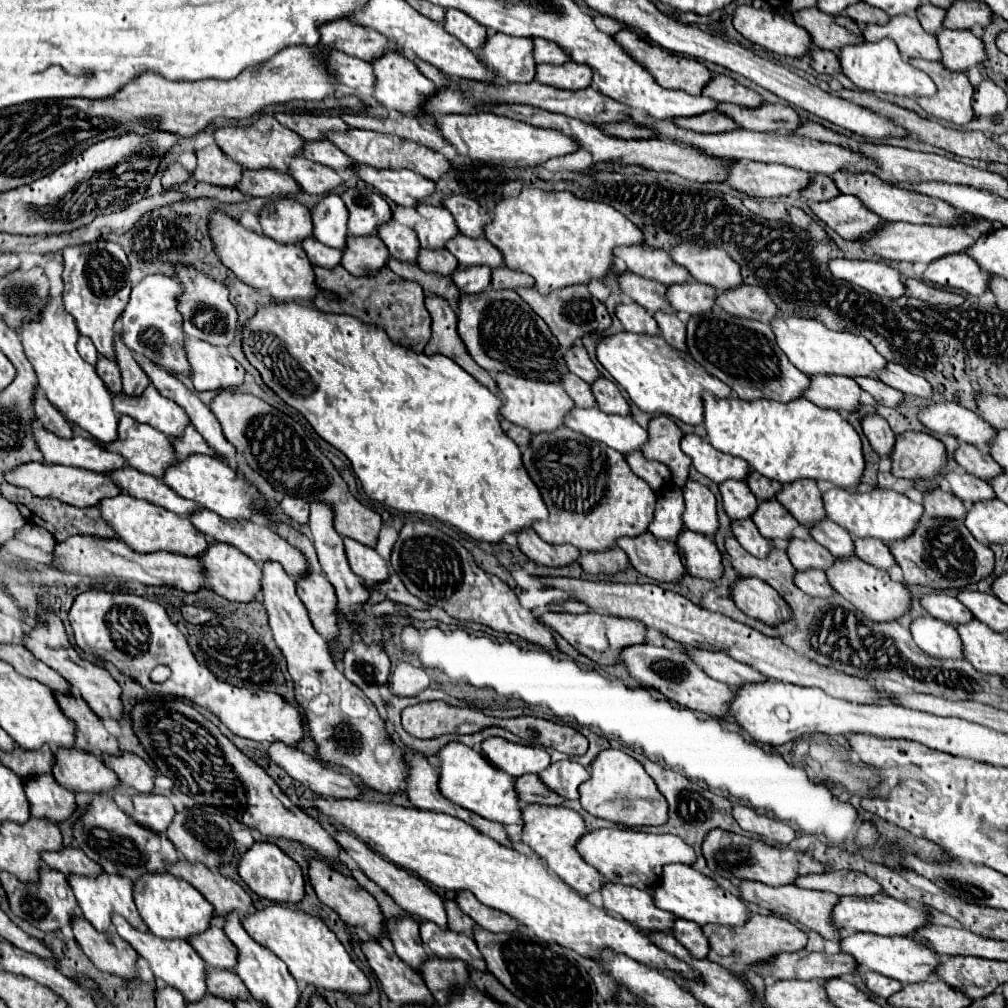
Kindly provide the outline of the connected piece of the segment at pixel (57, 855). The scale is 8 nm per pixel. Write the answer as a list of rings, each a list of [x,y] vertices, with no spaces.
[[[64,848],[62,852],[44,852],[42,860],[46,862],[46,866],[50,866],[66,876],[72,876],[72,874],[100,876],[100,872],[102,872],[100,864],[92,862],[82,850],[76,850],[76,848]]]

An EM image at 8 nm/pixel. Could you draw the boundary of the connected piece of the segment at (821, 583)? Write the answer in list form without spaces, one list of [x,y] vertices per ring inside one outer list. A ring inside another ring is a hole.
[[[820,570],[798,572],[798,574],[794,576],[794,580],[796,580],[796,586],[798,586],[800,590],[804,590],[806,594],[810,594],[810,596],[828,598],[828,596],[834,594],[834,590],[832,590],[832,586],[830,586],[826,574],[820,572]]]

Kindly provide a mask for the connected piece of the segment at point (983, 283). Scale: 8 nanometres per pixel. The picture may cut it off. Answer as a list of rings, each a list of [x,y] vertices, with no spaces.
[[[950,254],[942,256],[928,264],[924,270],[924,280],[956,290],[964,290],[968,294],[982,294],[988,290],[988,276],[984,270],[978,268],[966,254]]]

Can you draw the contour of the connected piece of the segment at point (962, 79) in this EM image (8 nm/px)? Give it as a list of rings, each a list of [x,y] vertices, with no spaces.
[[[920,58],[910,60],[916,68],[924,70],[938,86],[936,96],[920,98],[918,104],[930,114],[940,120],[952,122],[952,124],[968,124],[974,118],[972,110],[972,94],[974,88],[966,74],[948,70],[942,62],[928,62]]]

